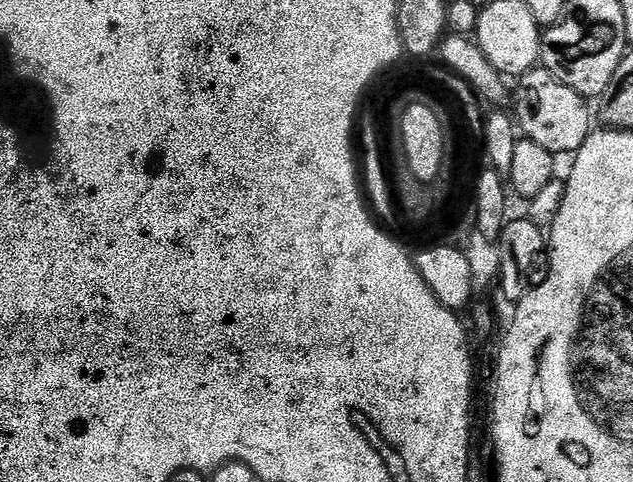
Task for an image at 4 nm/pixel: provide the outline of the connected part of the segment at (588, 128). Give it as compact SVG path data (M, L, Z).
M542 68L518 75L516 82L519 83L513 86L513 102L515 98L513 118L522 137L541 144L541 148L545 148L553 155L574 155L593 132L592 103L577 92L573 92L573 88L561 84L561 80L557 80L550 72Z

